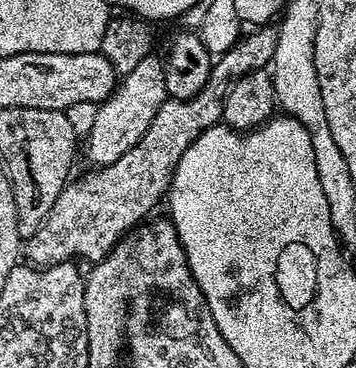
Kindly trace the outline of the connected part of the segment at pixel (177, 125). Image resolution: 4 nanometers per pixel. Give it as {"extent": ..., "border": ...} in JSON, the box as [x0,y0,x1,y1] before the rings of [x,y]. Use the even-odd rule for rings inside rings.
{"extent":[25,27,276,266],"border":[[[258,27],[239,39],[228,51],[218,55],[212,63],[209,80],[197,96],[190,100],[168,97],[149,130],[125,156],[113,160],[113,164],[92,169],[84,178],[68,181],[67,187],[57,196],[45,224],[32,238],[26,239],[25,258],[33,266],[52,266],[62,262],[84,258],[87,264],[102,260],[122,238],[144,221],[143,218],[159,201],[164,201],[171,188],[171,177],[175,175],[181,156],[197,136],[209,128],[220,125],[224,114],[225,98],[231,83],[243,78],[251,71],[268,67],[276,52],[274,27]]]}

